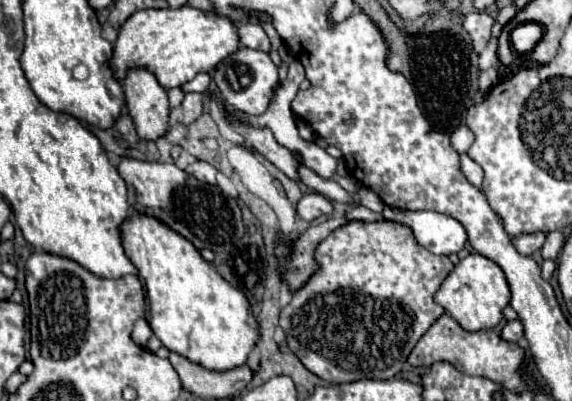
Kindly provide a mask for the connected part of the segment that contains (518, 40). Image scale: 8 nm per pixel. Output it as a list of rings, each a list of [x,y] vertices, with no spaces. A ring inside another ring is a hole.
[[[521,24],[511,34],[511,44],[517,54],[527,54],[535,48],[535,44],[541,40],[541,26],[539,24]]]

